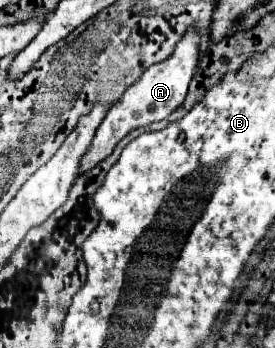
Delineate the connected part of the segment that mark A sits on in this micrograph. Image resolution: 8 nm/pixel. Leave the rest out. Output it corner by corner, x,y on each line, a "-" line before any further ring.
190,25
190,27
186,27
186,33
182,35
182,39
176,43
174,53
166,61
150,65
138,77
138,81
124,91
124,95
108,111
106,119
102,121
102,125
96,129
96,137
92,141
90,153
86,153
86,157
82,159
82,173
92,169
102,159
106,159
112,153
112,149
116,147
116,143
126,133
130,133
136,127
150,125
152,121
166,119
184,101
188,85
190,85
190,79
192,79
192,75
196,71
196,65
198,65
198,47
200,47
200,31

